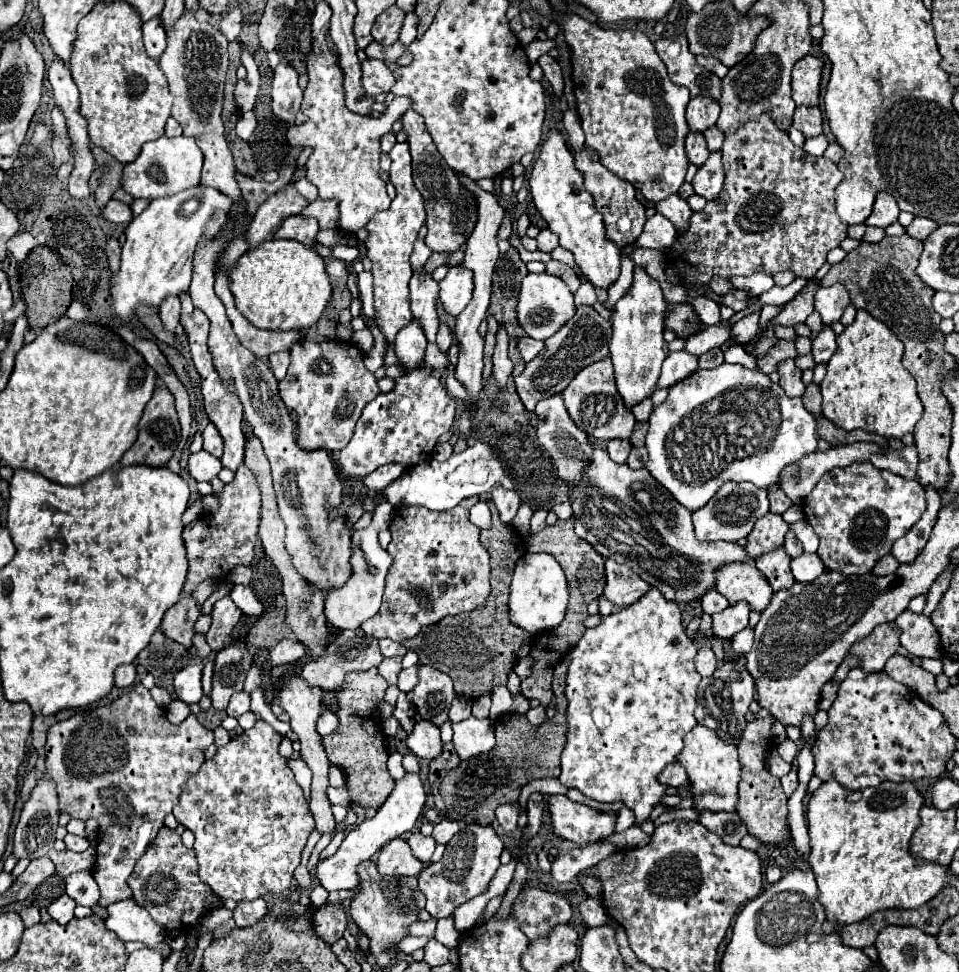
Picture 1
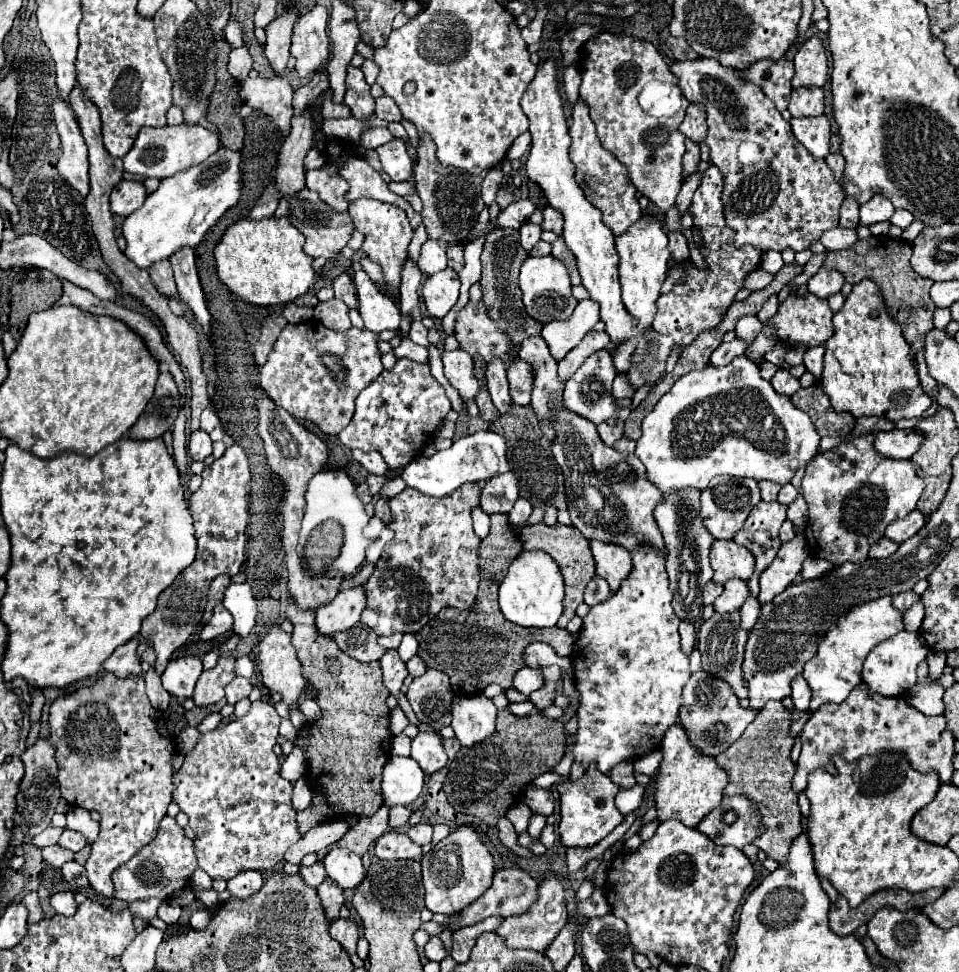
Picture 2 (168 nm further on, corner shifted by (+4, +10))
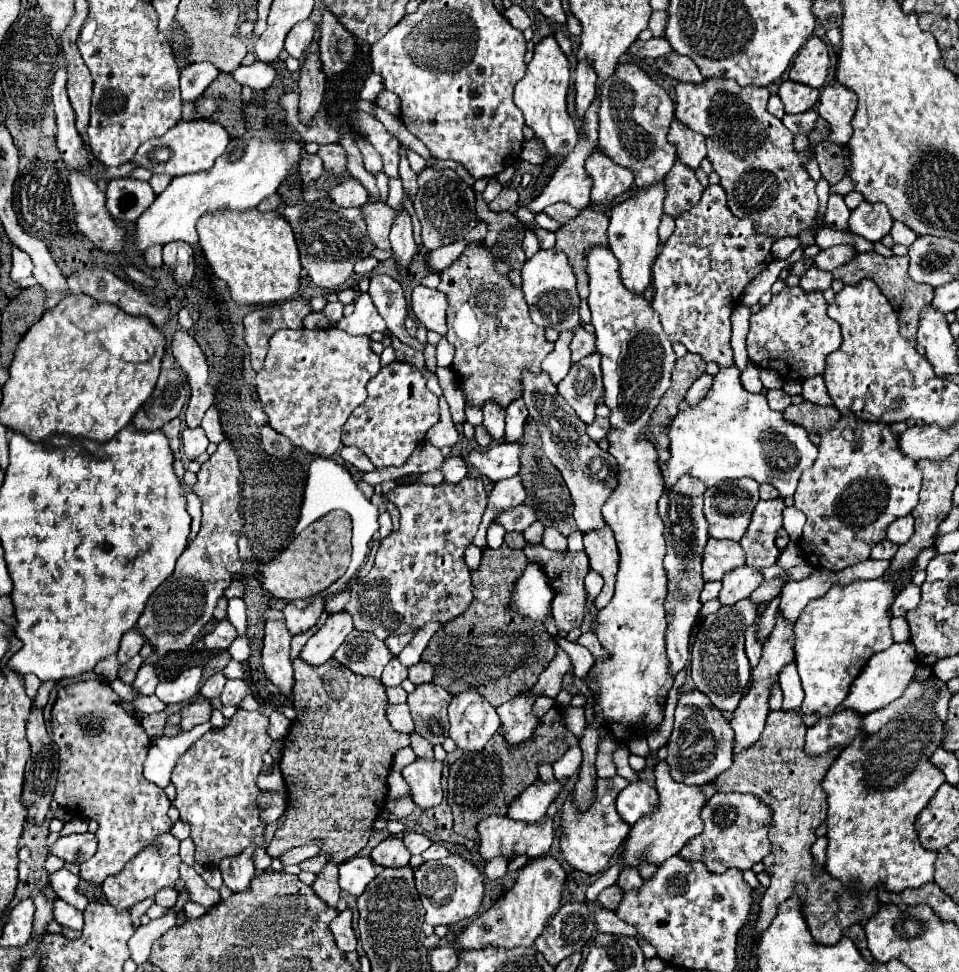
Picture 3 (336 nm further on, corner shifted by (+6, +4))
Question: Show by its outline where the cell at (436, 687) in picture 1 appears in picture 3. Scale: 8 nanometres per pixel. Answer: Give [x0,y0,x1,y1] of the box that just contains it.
[408,683,452,745]

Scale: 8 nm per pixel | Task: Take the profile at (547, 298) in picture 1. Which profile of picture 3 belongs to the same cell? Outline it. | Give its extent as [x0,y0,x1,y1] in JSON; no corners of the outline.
[522,249,580,331]

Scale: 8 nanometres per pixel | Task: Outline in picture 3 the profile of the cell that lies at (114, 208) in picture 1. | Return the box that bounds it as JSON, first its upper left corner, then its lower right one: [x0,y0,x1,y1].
[106,177,154,221]

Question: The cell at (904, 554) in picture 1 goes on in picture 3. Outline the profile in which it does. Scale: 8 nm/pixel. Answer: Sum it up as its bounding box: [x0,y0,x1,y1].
[886,515,914,545]

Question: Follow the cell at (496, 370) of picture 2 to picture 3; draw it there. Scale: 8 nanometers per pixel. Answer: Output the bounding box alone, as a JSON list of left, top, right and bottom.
[482,401,506,441]

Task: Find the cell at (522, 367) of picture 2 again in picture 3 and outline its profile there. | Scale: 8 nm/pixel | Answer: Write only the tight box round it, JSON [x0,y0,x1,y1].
[504,399,528,443]

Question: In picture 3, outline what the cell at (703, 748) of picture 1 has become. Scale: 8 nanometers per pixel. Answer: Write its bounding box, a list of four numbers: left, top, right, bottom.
[622,761,706,869]

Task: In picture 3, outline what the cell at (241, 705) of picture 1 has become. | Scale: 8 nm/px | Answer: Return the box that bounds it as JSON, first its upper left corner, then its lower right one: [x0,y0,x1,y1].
[222,679,248,705]

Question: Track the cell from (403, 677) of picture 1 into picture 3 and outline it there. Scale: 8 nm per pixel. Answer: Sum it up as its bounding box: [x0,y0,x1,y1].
[408,661,434,685]

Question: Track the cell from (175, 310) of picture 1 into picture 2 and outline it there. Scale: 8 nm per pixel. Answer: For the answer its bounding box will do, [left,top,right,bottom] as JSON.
[148,261,176,299]

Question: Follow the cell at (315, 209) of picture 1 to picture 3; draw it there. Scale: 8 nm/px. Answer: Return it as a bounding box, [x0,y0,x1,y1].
[330,177,368,207]

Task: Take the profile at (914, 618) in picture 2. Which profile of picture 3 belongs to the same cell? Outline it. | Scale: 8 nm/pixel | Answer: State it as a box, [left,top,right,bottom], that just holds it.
[890,619,910,643]

